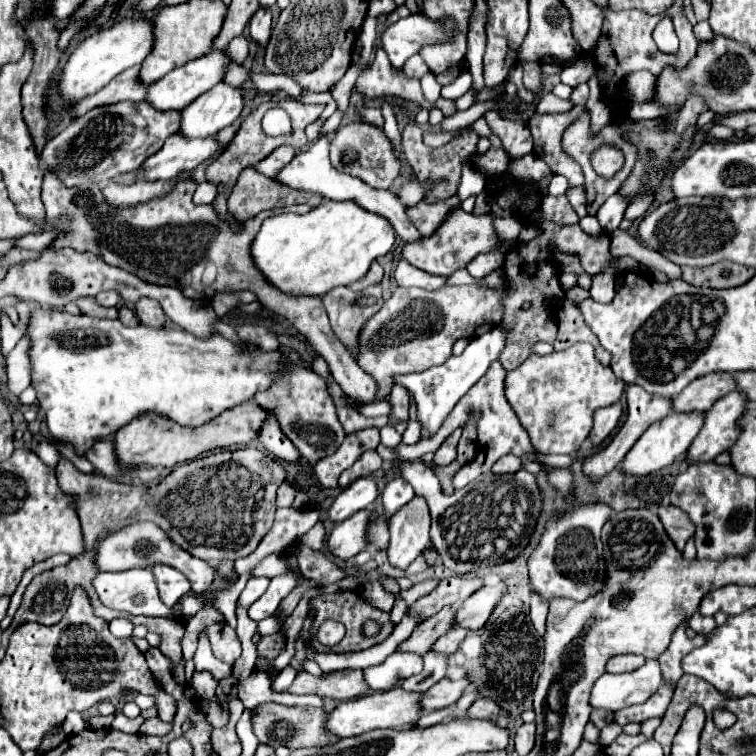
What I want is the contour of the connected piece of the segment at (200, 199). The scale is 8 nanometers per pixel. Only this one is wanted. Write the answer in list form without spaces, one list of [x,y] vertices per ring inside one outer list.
[[[201,182],[195,190],[193,202],[195,204],[213,204],[215,198],[217,198],[217,188],[211,182]]]

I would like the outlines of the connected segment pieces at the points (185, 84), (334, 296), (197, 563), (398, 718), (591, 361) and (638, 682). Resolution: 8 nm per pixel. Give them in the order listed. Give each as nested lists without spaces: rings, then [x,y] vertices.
[[[211,50],[209,54],[171,70],[167,76],[157,80],[157,84],[151,84],[147,100],[159,110],[185,108],[187,104],[191,104],[191,100],[195,100],[195,96],[201,96],[203,92],[211,90],[215,84],[223,82],[229,64],[231,64],[231,56],[227,54],[227,50]]]
[[[371,284],[361,292],[353,292],[347,286],[333,288],[327,296],[321,296],[323,306],[329,314],[331,328],[343,346],[351,352],[351,358],[359,356],[355,352],[355,340],[359,340],[359,328],[383,306],[381,284]]]
[[[137,522],[121,532],[115,532],[99,542],[99,570],[101,572],[119,572],[129,568],[151,568],[151,564],[167,564],[187,576],[191,582],[191,592],[195,596],[205,596],[213,584],[213,566],[205,560],[199,560],[179,548],[167,534],[163,534],[153,522]]]
[[[393,688],[391,692],[373,692],[363,698],[353,698],[347,702],[341,702],[327,720],[327,730],[339,738],[365,734],[377,728],[397,728],[407,730],[415,728],[419,720],[419,692],[405,692],[403,688]]]
[[[575,344],[563,352],[551,352],[547,356],[531,354],[519,368],[511,370],[505,378],[505,396],[519,416],[523,428],[529,432],[531,442],[541,454],[571,454],[577,452],[581,442],[593,428],[593,414],[603,406],[615,404],[625,390],[625,382],[617,380],[609,366],[597,362],[591,344]]]
[[[647,660],[639,670],[627,674],[603,674],[595,680],[589,696],[593,710],[611,708],[617,712],[625,706],[645,702],[661,682],[661,668],[657,660]]]

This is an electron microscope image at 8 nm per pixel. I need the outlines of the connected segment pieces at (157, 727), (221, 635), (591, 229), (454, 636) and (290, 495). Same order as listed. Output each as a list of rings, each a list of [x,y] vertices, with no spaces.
[[[149,718],[141,725],[139,732],[151,736],[164,736],[171,731],[171,723],[166,723],[159,718]]]
[[[227,622],[213,624],[207,630],[209,630],[209,638],[211,638],[215,658],[219,658],[221,662],[233,664],[241,656],[241,640],[237,638],[235,630]]]
[[[593,216],[581,218],[581,220],[579,220],[579,226],[583,228],[583,232],[587,232],[587,234],[591,234],[591,236],[601,236],[601,234],[603,234],[597,218],[593,218]]]
[[[455,626],[455,628],[451,628],[447,634],[443,634],[443,636],[433,644],[433,648],[439,650],[439,652],[445,652],[445,654],[451,654],[451,652],[457,650],[457,646],[459,646],[461,640],[467,636],[467,632],[469,632],[469,628],[459,628],[459,626]]]
[[[283,482],[277,490],[277,506],[283,508],[283,506],[291,506],[293,504],[293,498],[295,498],[295,488],[289,484],[289,482]]]

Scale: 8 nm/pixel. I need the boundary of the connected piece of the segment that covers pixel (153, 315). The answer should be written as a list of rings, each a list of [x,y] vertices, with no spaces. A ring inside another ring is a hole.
[[[151,298],[139,300],[135,304],[135,314],[139,316],[141,324],[147,324],[147,326],[153,326],[153,328],[163,326],[163,322],[165,322],[163,308],[159,308],[159,302],[157,300],[151,300]]]

